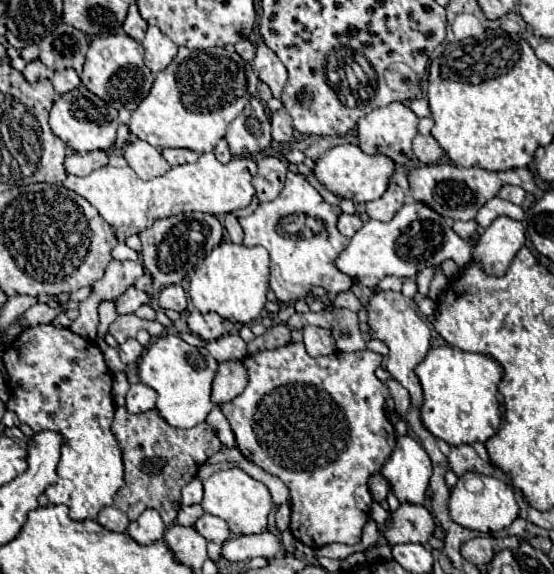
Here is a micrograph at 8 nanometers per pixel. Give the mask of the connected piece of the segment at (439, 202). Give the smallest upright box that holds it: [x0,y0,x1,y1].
[409,165,537,221]

